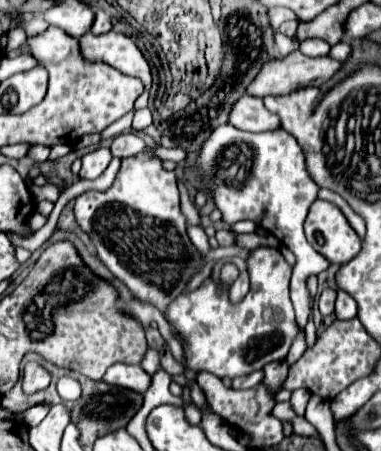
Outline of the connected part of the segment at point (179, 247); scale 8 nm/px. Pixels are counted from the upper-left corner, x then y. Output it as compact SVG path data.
M140 152L130 160L122 160L122 168L114 180L114 184L106 192L88 190L76 198L74 206L76 222L90 236L96 246L98 258L108 266L108 270L120 278L134 298L140 302L154 304L164 310L170 300L186 290L190 278L202 268L202 254L194 248L186 232L186 216L180 210L180 192L176 186L174 172L164 170L160 158L150 158Z

